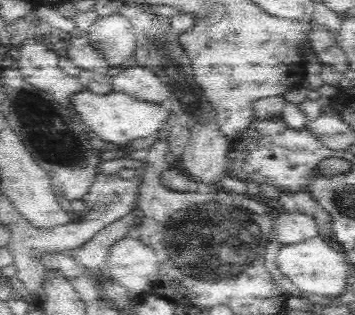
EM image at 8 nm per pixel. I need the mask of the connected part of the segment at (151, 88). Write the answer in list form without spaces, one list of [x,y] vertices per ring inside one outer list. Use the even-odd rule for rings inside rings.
[[[135,66],[123,69],[111,77],[113,89],[142,104],[161,105],[166,99],[171,99],[169,86],[160,82],[154,72],[144,67]]]

